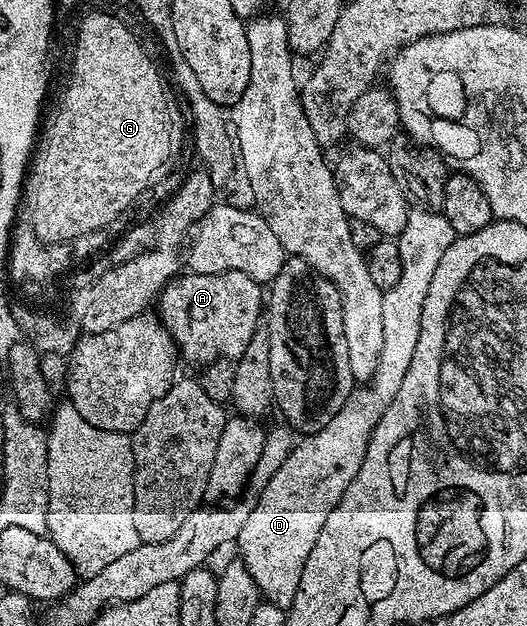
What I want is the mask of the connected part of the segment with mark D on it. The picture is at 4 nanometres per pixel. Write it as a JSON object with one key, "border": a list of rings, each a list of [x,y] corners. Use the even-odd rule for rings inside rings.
{"border":[[[326,424],[320,430],[307,435],[304,442],[297,441],[293,445],[290,456],[282,460],[282,468],[270,476],[266,488],[256,499],[250,517],[236,537],[235,545],[240,546],[239,561],[250,572],[254,584],[260,589],[260,597],[265,603],[273,602],[276,606],[287,608],[291,606],[294,596],[298,592],[298,584],[302,580],[302,568],[310,556],[310,548],[316,546],[318,532],[324,530],[326,516],[330,516],[332,509],[342,500],[346,488],[356,481],[358,470],[354,470],[354,454],[348,454],[348,432],[346,430],[328,430]]]}

